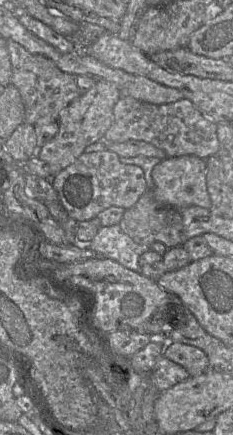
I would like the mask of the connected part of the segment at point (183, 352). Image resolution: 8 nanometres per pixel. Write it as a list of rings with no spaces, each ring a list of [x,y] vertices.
[[[167,343],[163,355],[184,367],[190,377],[199,376],[209,369],[209,359],[206,353],[192,345],[183,343]]]

